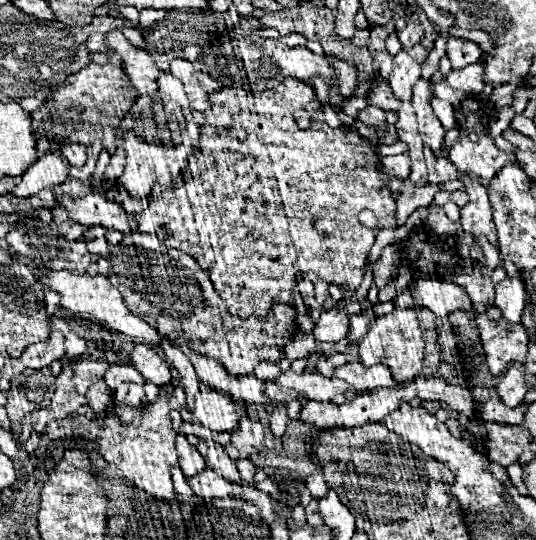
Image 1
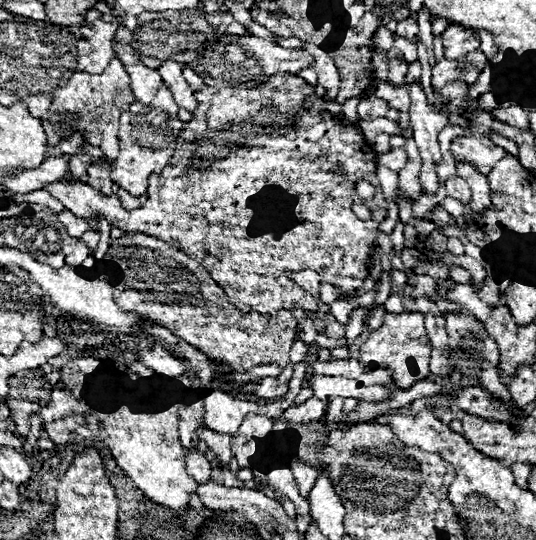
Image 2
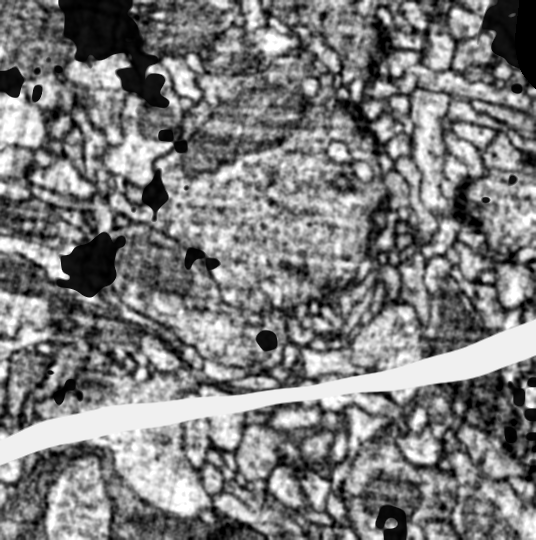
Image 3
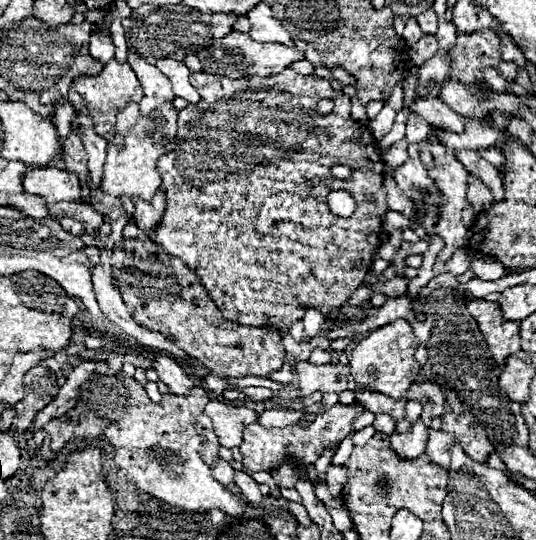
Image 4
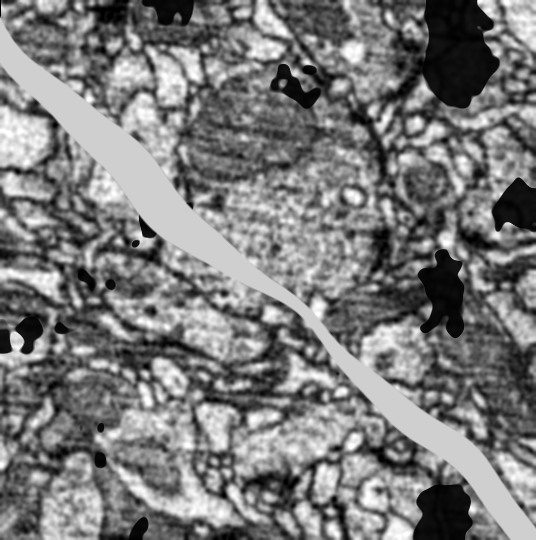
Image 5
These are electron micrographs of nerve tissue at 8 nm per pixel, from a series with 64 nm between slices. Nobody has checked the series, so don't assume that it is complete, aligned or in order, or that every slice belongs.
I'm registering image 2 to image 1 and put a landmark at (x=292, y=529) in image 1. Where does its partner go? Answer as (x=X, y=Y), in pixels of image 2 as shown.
(x=284, y=529)

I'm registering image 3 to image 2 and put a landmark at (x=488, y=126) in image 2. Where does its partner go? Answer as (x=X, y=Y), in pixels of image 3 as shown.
(x=488, y=114)

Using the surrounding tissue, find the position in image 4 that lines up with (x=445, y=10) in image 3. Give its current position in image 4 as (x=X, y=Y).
(x=450, y=14)

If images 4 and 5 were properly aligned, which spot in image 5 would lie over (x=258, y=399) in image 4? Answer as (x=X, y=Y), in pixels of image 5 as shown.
(x=250, y=395)

